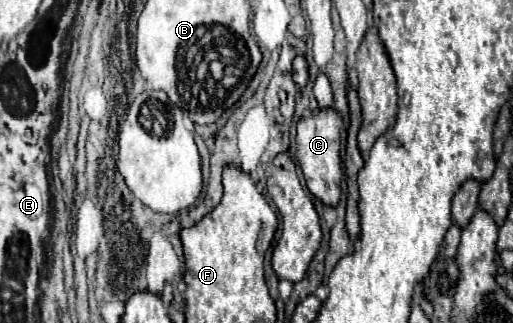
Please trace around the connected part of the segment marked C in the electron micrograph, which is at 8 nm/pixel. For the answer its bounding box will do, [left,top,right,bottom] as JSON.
[296,108,342,206]

